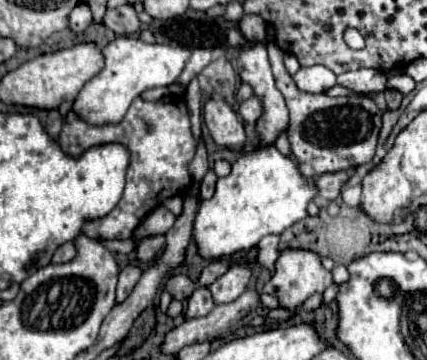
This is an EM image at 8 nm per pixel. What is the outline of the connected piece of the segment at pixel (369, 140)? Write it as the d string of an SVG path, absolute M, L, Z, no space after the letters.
M268 42L268 56L272 72L276 78L276 88L284 94L290 112L288 140L292 144L292 154L304 162L304 174L324 174L338 172L346 168L356 168L372 160L376 152L378 132L382 126L382 112L368 96L350 98L330 98L326 94L308 94L298 90L292 76L284 68L284 52L276 42Z

